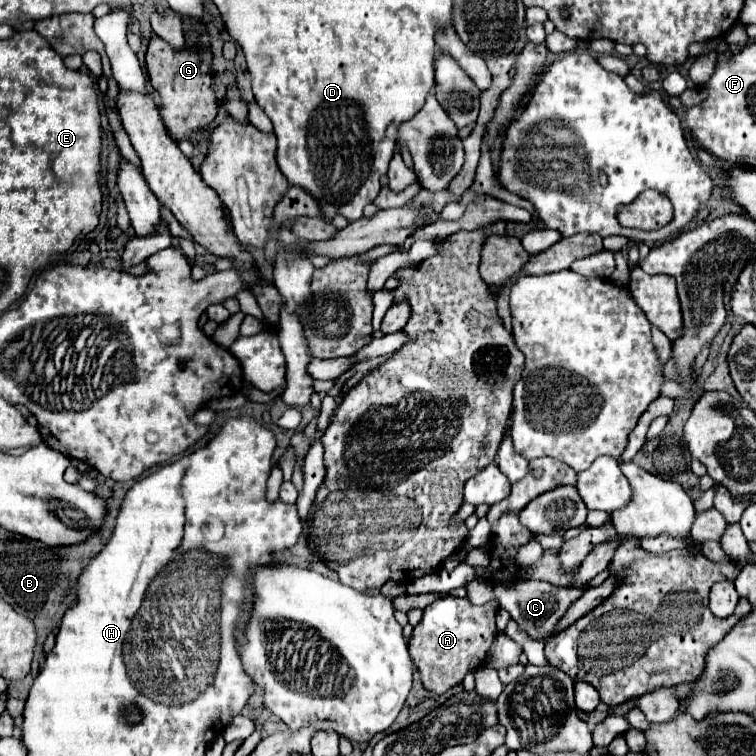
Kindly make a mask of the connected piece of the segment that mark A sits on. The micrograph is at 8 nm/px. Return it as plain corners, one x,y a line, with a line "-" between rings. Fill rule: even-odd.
449,595
439,597
437,601
433,601
423,611
421,623
413,629
413,637
409,641
409,653
411,653
415,669
421,675
421,683
427,691
431,691
435,695
441,695
441,693
449,691
451,687
459,685
471,669
477,669
485,663
487,651
489,651
493,639
497,637
497,629
495,629
495,613
497,611
499,611
499,603
487,603
487,605
477,607
467,597
459,599
459,597
449,597

